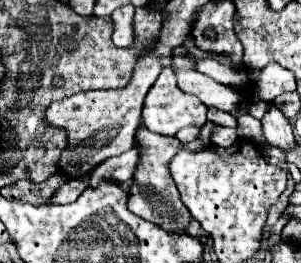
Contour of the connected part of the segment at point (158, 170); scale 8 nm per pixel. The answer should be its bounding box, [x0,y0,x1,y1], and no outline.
[128,125,208,235]

